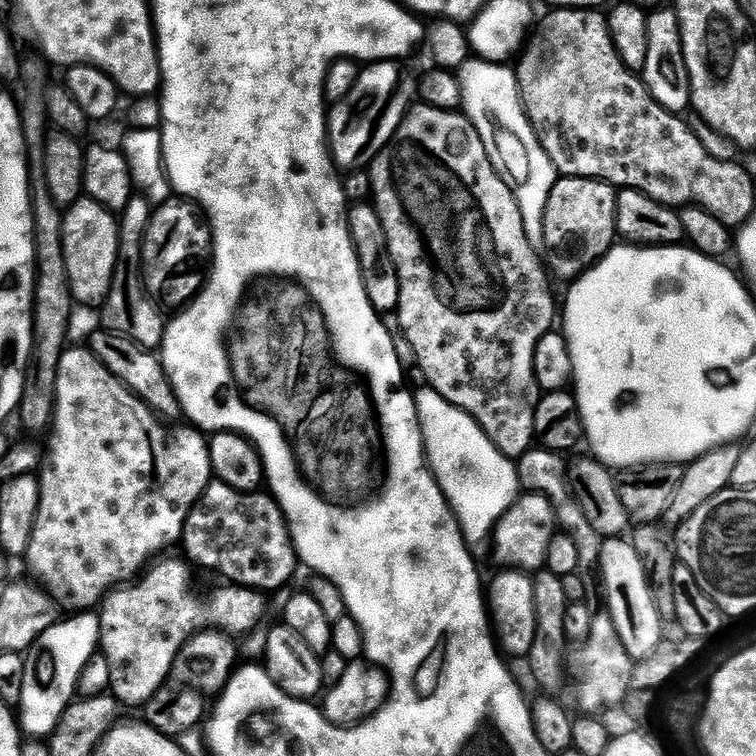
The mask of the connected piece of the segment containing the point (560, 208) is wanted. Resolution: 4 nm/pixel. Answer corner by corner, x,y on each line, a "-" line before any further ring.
566,176
557,179
554,190
550,190
550,198
546,202
544,242
554,244
554,234
562,234
562,218
568,218
570,228
574,228
570,232
574,234
584,234
586,226
590,228
592,224
592,242
596,248
596,261
600,260
618,240
616,194
617,189
607,184
605,180
588,180
584,176

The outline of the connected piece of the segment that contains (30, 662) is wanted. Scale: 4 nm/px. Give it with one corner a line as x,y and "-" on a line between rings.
86,610
75,613
72,618
61,619
40,636
39,645
44,645
46,652
42,660
45,667
36,672
34,659
27,657
23,661
23,690
18,697
18,706
21,707
20,712
18,708
18,723
27,737
34,740
51,737
62,714
77,695
82,670
99,649
100,632
99,615

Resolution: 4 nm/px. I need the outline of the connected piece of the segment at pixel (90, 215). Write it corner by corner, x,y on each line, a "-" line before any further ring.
81,198
63,213
61,246
64,247
64,261
68,275
68,289
77,305
92,308
103,305
112,289
116,263
120,257
120,226
117,217
106,211
102,205
87,198

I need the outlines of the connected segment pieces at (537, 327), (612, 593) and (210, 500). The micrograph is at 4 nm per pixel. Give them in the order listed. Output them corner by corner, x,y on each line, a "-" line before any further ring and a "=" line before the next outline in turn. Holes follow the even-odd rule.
423,102
413,103
396,131
404,142
400,144
400,164
396,164
396,156
384,156
381,152
371,157
370,200
378,218
382,218
388,253
398,274
400,328
416,355
417,366
428,379
427,387
474,417
492,445
510,462
516,462
534,447
534,410
542,395
534,374
534,350
540,339
553,331
552,323
558,320
558,302
548,290
545,265
526,238
522,210
518,210
510,186
497,176
486,154
480,128
472,123
459,111
447,112
-
424,152
432,154
426,160
432,160
440,172
424,172
-
412,198
416,202
422,198
428,204
418,206
-
452,240
454,252
450,252
=
628,538
605,539
600,551
598,571
604,575
604,596
608,599
607,615
616,628
616,636
624,643
633,661
639,662
654,654
665,639
665,621
656,605
652,585
648,583
648,572
640,552
=
219,482
209,484
208,489
196,501
192,513
188,515
188,521
184,523
183,544
188,551
187,559
193,565
201,564
202,567
225,576
225,581
249,589
280,588
298,569
296,549
292,547
285,518
275,499
268,494
236,492

